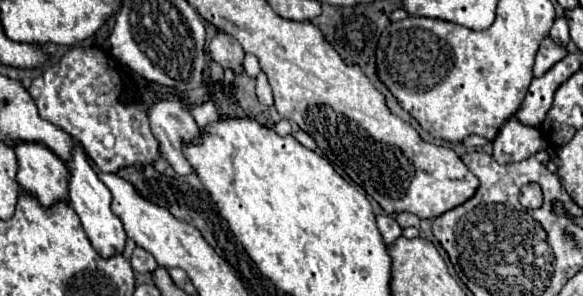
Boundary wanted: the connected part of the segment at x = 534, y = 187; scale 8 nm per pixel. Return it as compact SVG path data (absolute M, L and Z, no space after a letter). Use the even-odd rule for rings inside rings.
M528 183L520 189L520 203L526 207L526 209L534 209L534 207L540 207L542 203L542 189L538 183Z

